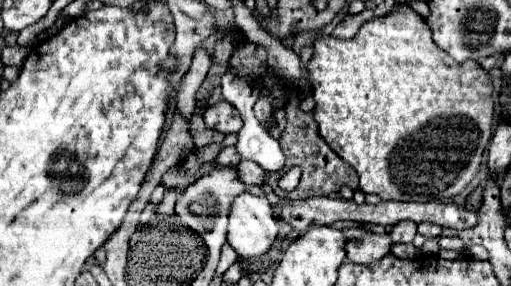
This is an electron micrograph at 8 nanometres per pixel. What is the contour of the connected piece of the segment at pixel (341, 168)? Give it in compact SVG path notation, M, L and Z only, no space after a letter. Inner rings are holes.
M290 93L290 103L286 105L286 119L288 119L288 127L282 133L280 145L284 155L288 155L288 163L286 167L276 173L265 173L264 183L271 186L274 193L279 197L288 197L288 199L306 199L306 197L316 197L316 195L330 195L330 193L338 193L342 187L350 187L352 191L358 189L358 175L356 171L344 163L328 145L326 141L318 135L318 125L312 117L312 113L304 113L300 111L300 101L296 97L296 93ZM298 165L302 169L302 179L298 183L298 187L294 191L282 190L278 185L278 180L283 176L286 169Z

